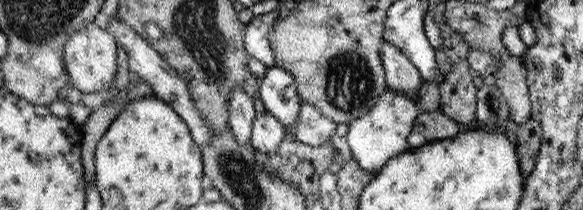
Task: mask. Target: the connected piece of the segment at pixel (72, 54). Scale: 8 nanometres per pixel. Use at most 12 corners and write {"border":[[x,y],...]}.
{"border":[[95,22],[66,47],[72,85],[109,90],[117,72],[116,36]]}

